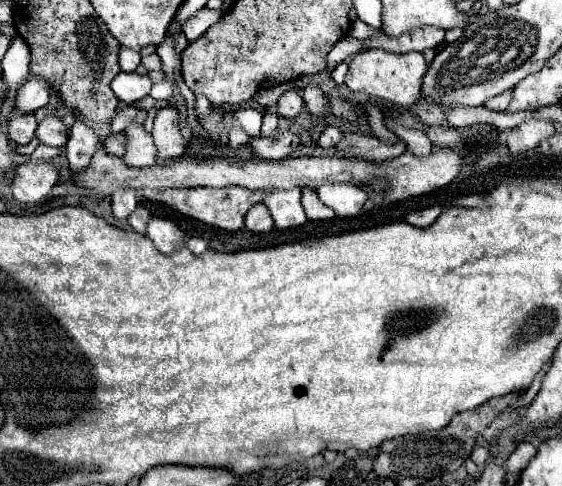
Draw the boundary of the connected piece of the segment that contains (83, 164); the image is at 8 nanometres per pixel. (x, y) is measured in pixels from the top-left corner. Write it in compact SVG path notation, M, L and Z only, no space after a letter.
M76 121L70 129L66 143L66 159L70 163L70 171L82 173L88 167L96 149L98 149L98 135L84 123Z

